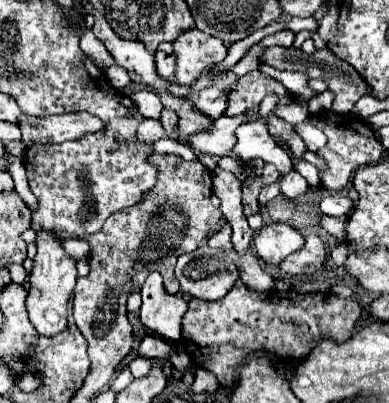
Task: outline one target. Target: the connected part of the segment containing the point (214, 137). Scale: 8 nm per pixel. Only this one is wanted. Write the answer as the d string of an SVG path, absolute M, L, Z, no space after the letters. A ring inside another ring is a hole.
M221 116L213 122L211 130L201 130L197 134L191 134L187 138L189 146L197 156L201 154L211 154L211 156L227 156L229 150L233 150L237 138L235 138L235 128L243 124L247 118L243 116Z

